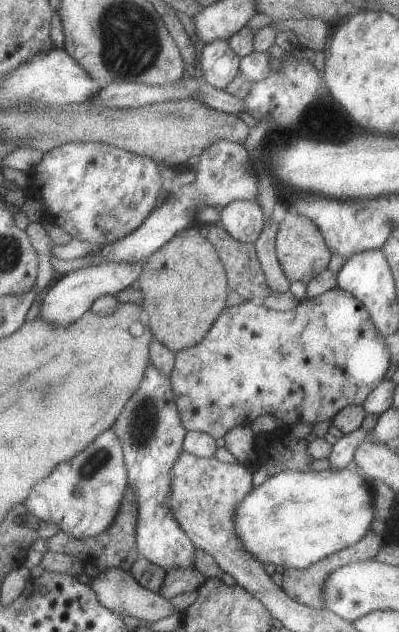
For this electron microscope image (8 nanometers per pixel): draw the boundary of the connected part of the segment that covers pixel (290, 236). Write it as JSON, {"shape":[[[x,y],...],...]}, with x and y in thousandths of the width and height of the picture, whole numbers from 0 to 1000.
{"shape":[[[719,332],[709,348],[699,353],[687,391],[692,392],[694,411],[724,446],[772,448],[807,427],[822,424],[830,399],[820,392],[807,370],[782,348],[744,339],[739,334]]]}

